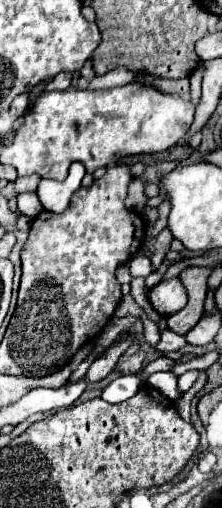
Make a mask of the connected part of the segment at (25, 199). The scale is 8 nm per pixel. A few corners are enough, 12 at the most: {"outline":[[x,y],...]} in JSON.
{"outline":[[21,193],[17,197],[19,213],[43,211],[43,205],[37,199],[37,193]]}

